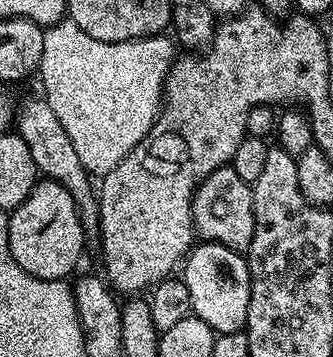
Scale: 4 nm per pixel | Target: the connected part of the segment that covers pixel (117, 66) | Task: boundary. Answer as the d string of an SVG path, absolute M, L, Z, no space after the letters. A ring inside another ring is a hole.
M64 18L56 24L50 25L43 33L42 40L42 58L39 63L37 72L41 74L41 82L43 84L43 96L47 99L49 106L53 109L53 114L60 119L61 126L65 129L65 134L69 134L69 139L73 142L73 147L77 150L77 155L81 158L81 165L92 177L102 178L109 174L109 170L113 170L113 166L121 163L126 156L135 149L142 140L147 137L149 130L155 124L156 118L163 106L163 87L167 84L167 76L171 73L172 66L175 65L177 59L177 44L170 35L160 34L158 36L146 36L140 40L126 40L125 42L101 42L97 38L89 38L89 34L85 34L85 30L81 30L81 26L74 24L70 18Z

